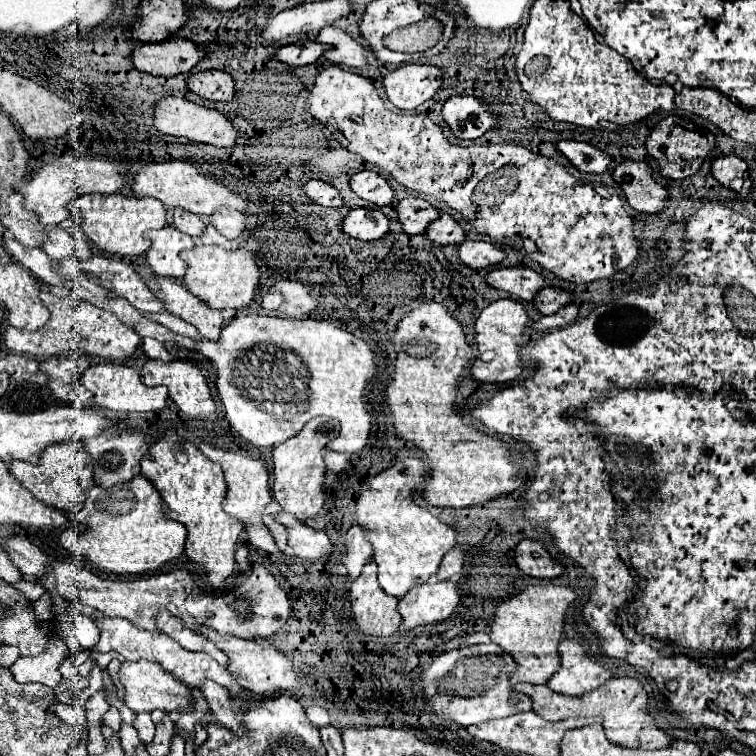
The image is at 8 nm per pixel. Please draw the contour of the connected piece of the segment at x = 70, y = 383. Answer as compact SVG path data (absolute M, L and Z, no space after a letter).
M53 355L53 357L43 359L41 365L39 365L39 369L49 375L49 387L51 387L51 391L53 391L55 397L59 397L59 399L63 399L63 401L87 401L87 399L91 399L93 395L91 395L91 391L79 387L79 375L81 375L89 365L91 365L91 363L89 363L85 357L77 359L77 355Z

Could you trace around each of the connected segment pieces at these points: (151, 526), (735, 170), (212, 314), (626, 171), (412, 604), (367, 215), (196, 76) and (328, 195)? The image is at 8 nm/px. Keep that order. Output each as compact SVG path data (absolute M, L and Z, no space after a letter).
M137 475L131 481L117 483L109 489L93 487L93 495L87 497L83 509L75 515L79 529L65 529L59 543L74 556L87 557L101 569L111 573L147 573L159 565L185 553L187 531L183 523L163 515L165 501L159 491L143 477Z
M729 155L729 157L717 157L713 159L713 165L711 165L711 173L713 177L723 185L723 187L729 187L729 183L739 177L743 179L743 189L741 189L741 195L747 197L751 195L751 179L749 179L749 171L747 171L747 163L735 155Z
M137 265L135 271L141 279L155 279L157 281L159 289L153 295L157 295L165 303L165 309L169 313L195 325L199 329L199 333L205 335L207 339L215 339L215 341L219 339L221 325L223 325L221 311L207 307L207 303L203 303L195 295L191 295L183 287L181 281L177 281L173 277L157 275L149 265Z
M645 161L619 163L613 179L627 195L629 205L639 213L659 213L669 203L667 189L653 179L653 171Z
M427 581L415 585L405 597L399 599L399 613L407 629L417 625L443 621L461 603L459 587L453 581Z
M357 207L351 209L343 221L343 231L355 239L375 241L389 233L391 219L383 215L379 209L365 209Z
M221 69L193 73L187 79L187 87L209 101L231 101L235 97L235 79Z
M311 179L305 183L305 195L319 205L325 207L341 207L343 205L343 197L341 193L327 181L321 179Z

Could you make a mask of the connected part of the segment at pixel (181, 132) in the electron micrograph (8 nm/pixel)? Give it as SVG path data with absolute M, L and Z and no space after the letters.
M165 97L157 103L155 107L155 127L165 133L165 135L175 135L175 137L185 137L195 143L211 143L217 147L233 147L235 139L239 137L239 131L231 123L227 115L223 115L217 109L203 107L199 103L187 101L187 99L177 99L177 97Z

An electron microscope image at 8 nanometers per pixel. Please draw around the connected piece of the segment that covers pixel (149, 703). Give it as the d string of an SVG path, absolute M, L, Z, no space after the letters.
M123 661L119 669L119 679L125 687L125 697L127 697L127 707L133 709L135 713L151 713L155 709L163 709L167 713L193 713L195 711L195 697L187 689L185 683L177 681L171 673L167 673L159 663L151 661Z

